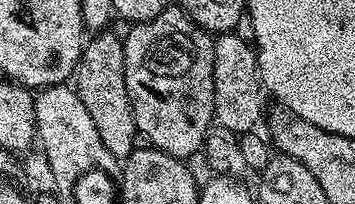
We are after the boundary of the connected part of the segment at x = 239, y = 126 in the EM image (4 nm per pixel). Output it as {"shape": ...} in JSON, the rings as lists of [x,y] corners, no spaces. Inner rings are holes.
{"shape":[[[235,32],[217,35],[214,38],[214,122],[239,136],[253,131],[264,118],[262,94],[257,50]]]}

